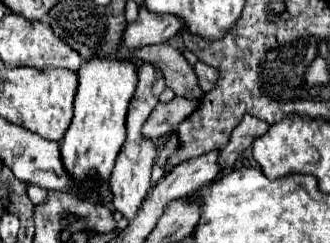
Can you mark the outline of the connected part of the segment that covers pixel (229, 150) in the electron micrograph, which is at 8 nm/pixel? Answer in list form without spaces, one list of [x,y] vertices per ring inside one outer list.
[[[244,116],[242,124],[232,132],[232,138],[228,142],[228,146],[220,152],[220,164],[222,168],[232,168],[232,164],[236,162],[236,158],[248,148],[252,146],[252,142],[256,138],[265,134],[270,127],[266,121],[260,120],[254,116]]]

